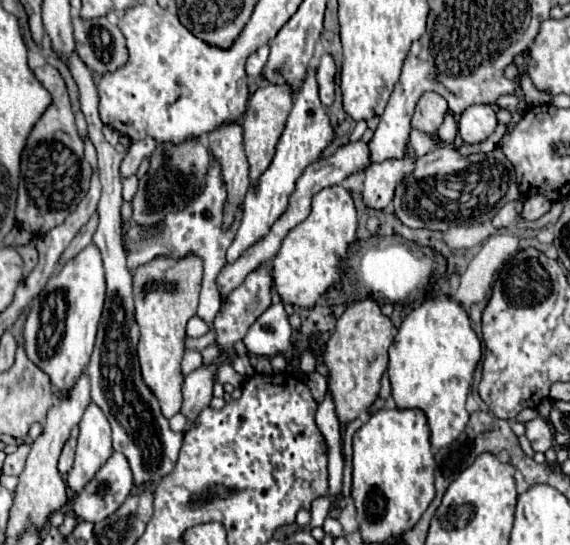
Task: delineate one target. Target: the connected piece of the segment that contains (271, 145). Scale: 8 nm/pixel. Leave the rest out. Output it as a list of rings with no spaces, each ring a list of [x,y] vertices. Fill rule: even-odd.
[[[262,86],[254,92],[254,96],[248,100],[248,110],[242,118],[242,128],[244,128],[244,152],[250,164],[250,178],[254,188],[258,186],[260,176],[268,170],[274,154],[276,154],[276,144],[284,132],[286,120],[290,116],[290,106],[292,106],[292,90],[290,86]]]

